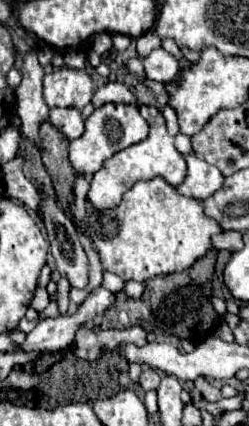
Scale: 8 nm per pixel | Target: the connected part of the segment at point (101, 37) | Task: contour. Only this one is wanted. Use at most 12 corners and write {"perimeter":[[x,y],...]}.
{"perimeter":[[108,33],[94,35],[92,45],[98,55],[112,49]]}

